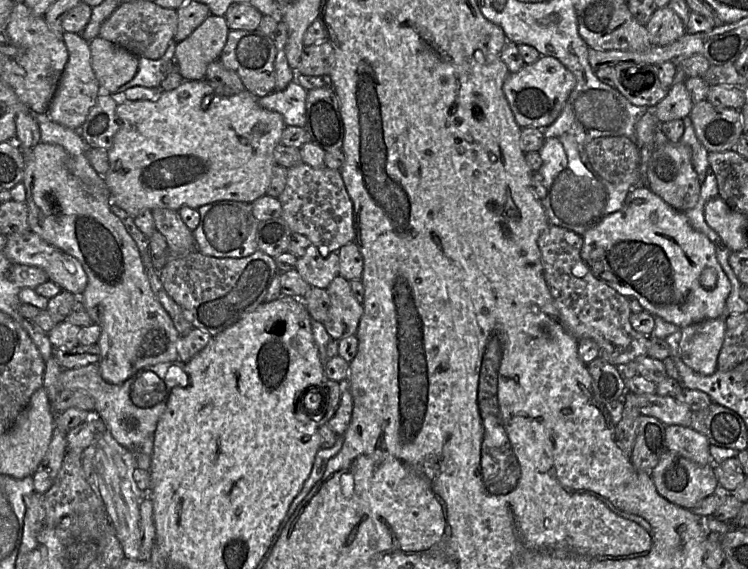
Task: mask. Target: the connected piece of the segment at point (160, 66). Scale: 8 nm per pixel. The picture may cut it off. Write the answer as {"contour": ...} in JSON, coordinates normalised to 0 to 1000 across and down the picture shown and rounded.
{"contour":[[[231,72],[221,95],[210,104],[202,105],[194,100],[184,100],[184,123],[176,141],[166,148],[154,163],[162,176],[163,163],[180,151],[197,155],[214,155],[215,144],[222,135],[225,116],[233,107],[233,86],[237,74]]]}

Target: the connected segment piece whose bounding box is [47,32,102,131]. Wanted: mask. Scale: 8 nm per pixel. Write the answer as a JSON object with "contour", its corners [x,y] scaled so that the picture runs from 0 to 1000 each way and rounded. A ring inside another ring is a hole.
{"contour":[[[86,56],[83,69],[91,90],[91,105],[63,200],[71,214],[106,230],[136,160],[123,121],[119,74],[108,60],[94,56]]]}

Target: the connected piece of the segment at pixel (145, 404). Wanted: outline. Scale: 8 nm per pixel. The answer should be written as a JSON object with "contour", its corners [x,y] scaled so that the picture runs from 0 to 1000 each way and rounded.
{"contour":[[[237,633],[197,643],[183,652],[166,673],[158,677],[144,673],[136,664],[131,638],[100,649],[84,649],[79,659],[79,687],[86,684],[110,685],[119,692],[127,708],[126,724],[140,742],[144,757],[159,780],[175,794],[193,794],[202,800],[210,743],[222,719],[230,682],[238,678],[238,673],[230,666],[231,654],[226,652],[231,643],[243,645],[247,643],[247,638]]]}

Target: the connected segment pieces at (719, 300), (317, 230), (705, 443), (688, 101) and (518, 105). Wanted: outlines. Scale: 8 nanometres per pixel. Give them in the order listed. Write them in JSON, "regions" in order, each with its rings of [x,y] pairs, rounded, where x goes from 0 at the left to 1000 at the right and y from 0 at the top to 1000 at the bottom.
{"regions":[[[[864,325],[846,329],[841,337],[833,364],[829,369],[807,381],[798,395],[781,409],[778,418],[781,422],[781,429],[777,438],[777,453],[789,469],[793,483],[833,520],[837,520],[838,524],[850,524],[864,548],[882,557],[894,568],[902,569],[910,578],[924,569],[949,561],[965,559],[968,555],[971,529],[977,513],[979,503],[975,489],[960,460],[955,429],[944,413],[925,399],[914,373],[904,369],[892,359]]],[[[402,285],[385,295],[381,332],[370,348],[377,360],[376,383],[388,404],[408,415],[432,450],[436,450],[434,441],[452,443],[460,431],[473,425],[472,357],[453,299],[436,292],[418,295]]],[[[890,749],[889,770],[894,793],[934,817],[953,817],[948,793],[951,780],[940,763],[924,750]]],[[[905,141],[893,156],[892,167],[874,188],[881,214],[914,209],[922,204],[928,179],[914,141]]],[[[723,97],[717,109],[702,112],[693,127],[682,128],[672,148],[672,163],[689,213],[698,227],[729,227],[747,204],[769,149],[769,134],[746,104]]]]}

